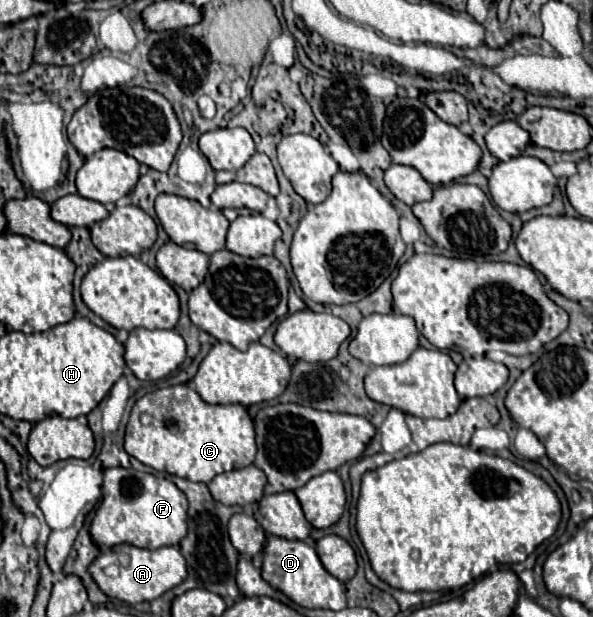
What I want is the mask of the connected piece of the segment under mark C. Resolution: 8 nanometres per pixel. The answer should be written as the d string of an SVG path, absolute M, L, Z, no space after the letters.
M177 384L169 388L159 388L155 392L139 398L131 410L127 430L125 430L125 450L129 456L137 458L145 466L157 472L167 472L191 482L209 482L215 474L223 474L235 468L245 468L253 464L257 444L253 422L241 404L207 404L189 384Z

